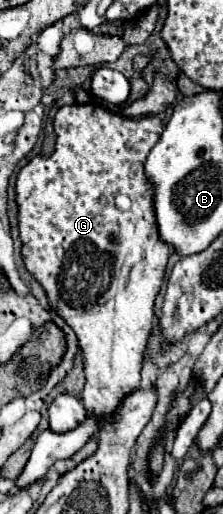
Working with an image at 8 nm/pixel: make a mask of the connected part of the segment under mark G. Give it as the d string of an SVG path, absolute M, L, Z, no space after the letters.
M67 104L61 106L55 114L55 132L57 132L57 146L55 152L49 158L33 158L25 168L21 168L17 176L17 204L19 204L19 232L21 232L21 242L23 242L23 260L27 270L41 282L41 286L47 292L49 306L57 310L59 316L67 320L67 324L75 330L79 338L79 346L85 356L85 376L87 384L83 390L83 406L87 414L95 414L99 418L99 430L109 422L119 406L123 404L123 398L131 394L131 390L139 388L139 378L141 378L141 366L143 366L143 350L147 344L147 338L151 334L151 328L155 324L155 314L153 314L153 302L155 296L161 290L163 278L165 278L165 266L169 260L169 246L159 238L157 222L155 222L155 206L153 206L153 186L149 178L145 176L145 160L151 148L155 146L155 140L159 140L163 132L163 122L159 116L143 116L143 118L127 118L113 114L101 106L95 104Z

